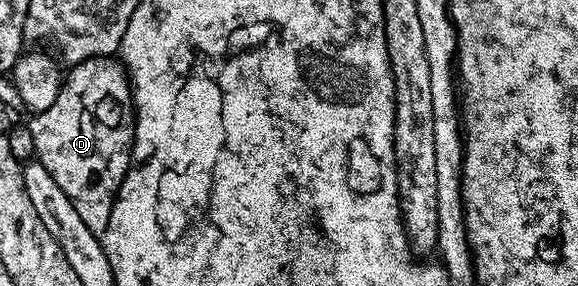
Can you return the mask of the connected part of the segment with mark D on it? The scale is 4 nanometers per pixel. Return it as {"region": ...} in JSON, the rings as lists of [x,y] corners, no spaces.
{"region":[[[111,56],[85,59],[67,71],[59,87],[57,100],[53,100],[49,108],[38,111],[34,115],[35,119],[30,119],[34,157],[45,166],[61,191],[72,201],[86,227],[95,235],[102,236],[113,212],[115,196],[125,180],[127,169],[131,167],[131,141],[135,138],[131,80],[122,61]]]}

